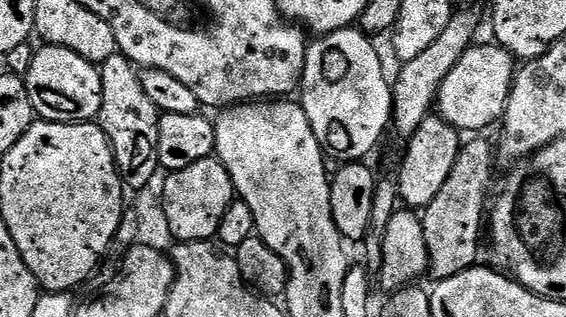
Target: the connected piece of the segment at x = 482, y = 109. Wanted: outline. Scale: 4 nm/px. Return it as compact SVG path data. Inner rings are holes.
M499 45L480 46L472 46L462 61L450 69L446 81L442 81L440 91L436 94L435 110L440 118L461 133L484 133L487 127L495 128L504 118L504 110L512 92L514 57Z

